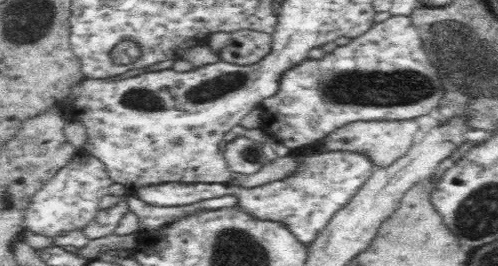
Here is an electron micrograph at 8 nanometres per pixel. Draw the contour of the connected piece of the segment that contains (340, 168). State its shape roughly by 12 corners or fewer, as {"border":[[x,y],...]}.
{"border":[[295,148],[296,166],[257,187],[167,183],[151,207],[234,197],[256,221],[314,242],[378,167],[363,152]]}

